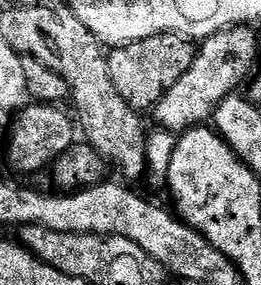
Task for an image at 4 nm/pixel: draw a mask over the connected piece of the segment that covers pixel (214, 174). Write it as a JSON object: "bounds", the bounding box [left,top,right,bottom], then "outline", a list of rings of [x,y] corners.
{"bounds":[167,127,238,221],"outline":[[[198,127],[180,134],[172,151],[167,189],[173,192],[175,209],[185,209],[185,213],[197,221],[197,213],[201,213],[201,185],[221,189],[221,193],[233,189],[233,181],[237,181],[238,155],[209,127]]]}

